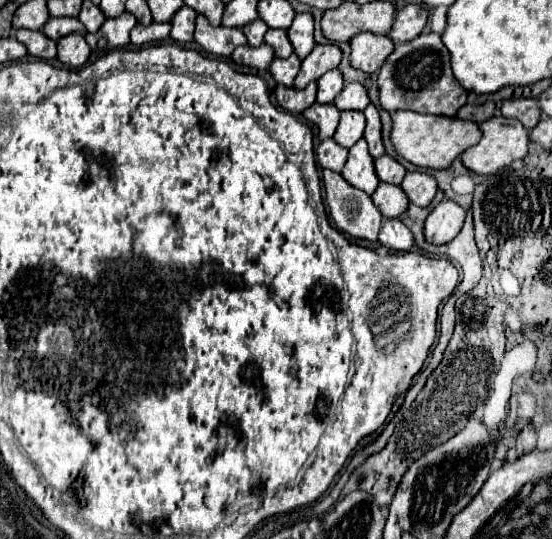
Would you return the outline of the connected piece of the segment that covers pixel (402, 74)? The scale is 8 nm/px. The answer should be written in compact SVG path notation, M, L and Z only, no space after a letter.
M423 32L407 44L397 44L379 70L379 102L389 114L397 110L413 110L421 114L435 114L453 118L457 110L467 102L467 92L459 88L451 72L449 52L439 34Z

